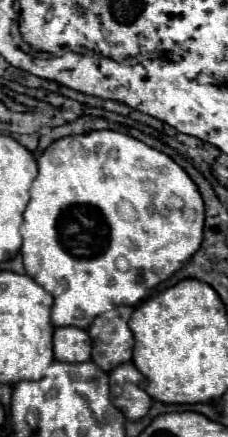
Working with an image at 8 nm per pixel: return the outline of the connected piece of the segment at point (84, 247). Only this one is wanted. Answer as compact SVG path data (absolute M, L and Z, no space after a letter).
M92 131L86 135L58 139L40 155L38 177L32 183L30 203L24 211L24 221L20 225L20 233L24 239L20 253L24 259L26 275L30 275L34 281L38 281L38 285L42 285L54 297L52 325L54 327L74 325L74 327L86 329L86 327L90 327L94 317L110 311L116 305L138 305L140 301L147 298L149 291L160 281L166 281L170 275L174 275L178 269L182 269L188 263L188 259L198 251L202 237L204 237L204 201L198 193L198 187L188 177L188 173L180 165L176 165L168 155L144 145L142 141L138 141L130 135L118 133L118 131Z

